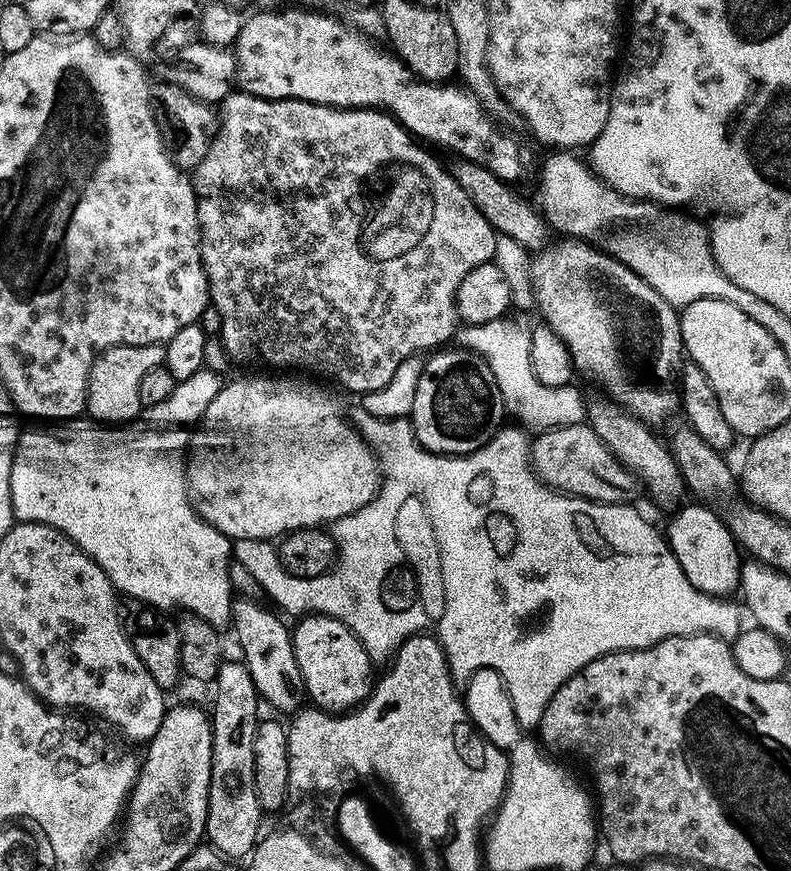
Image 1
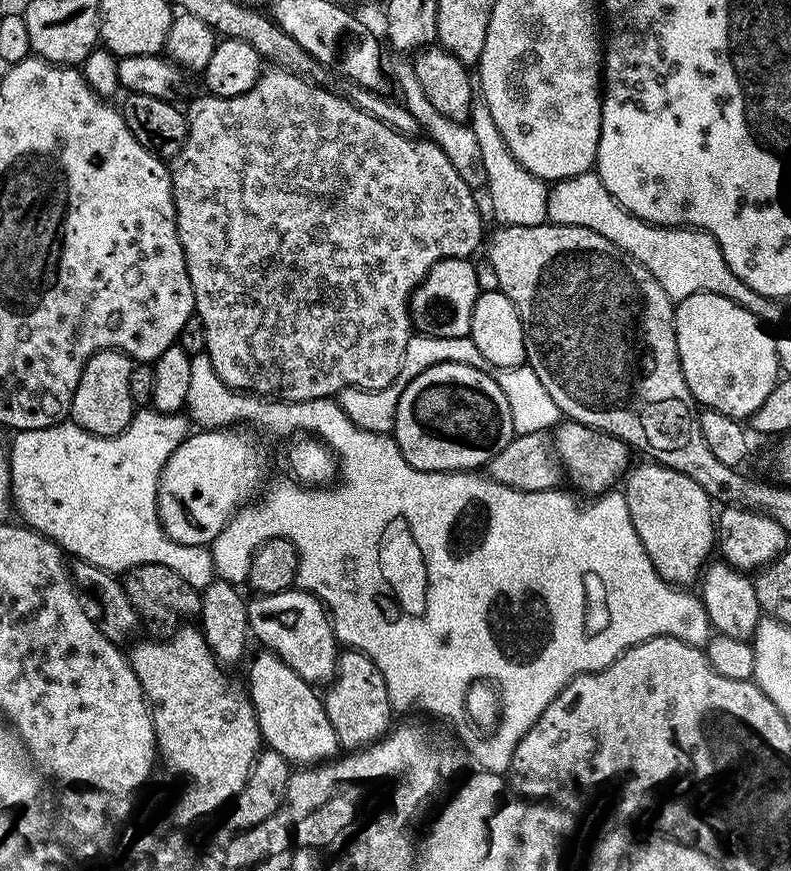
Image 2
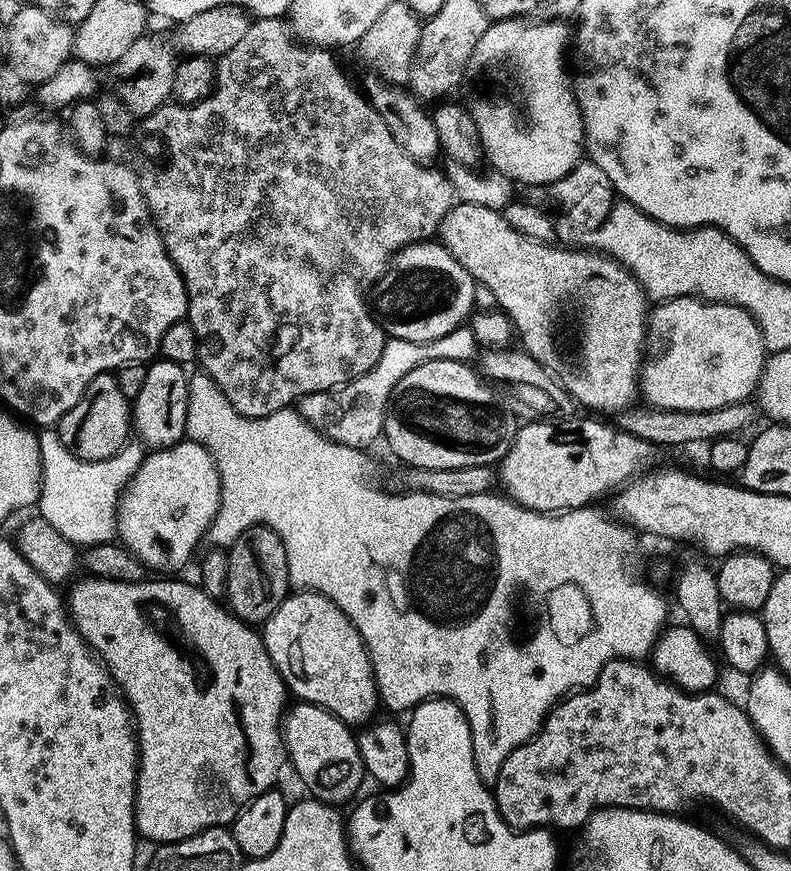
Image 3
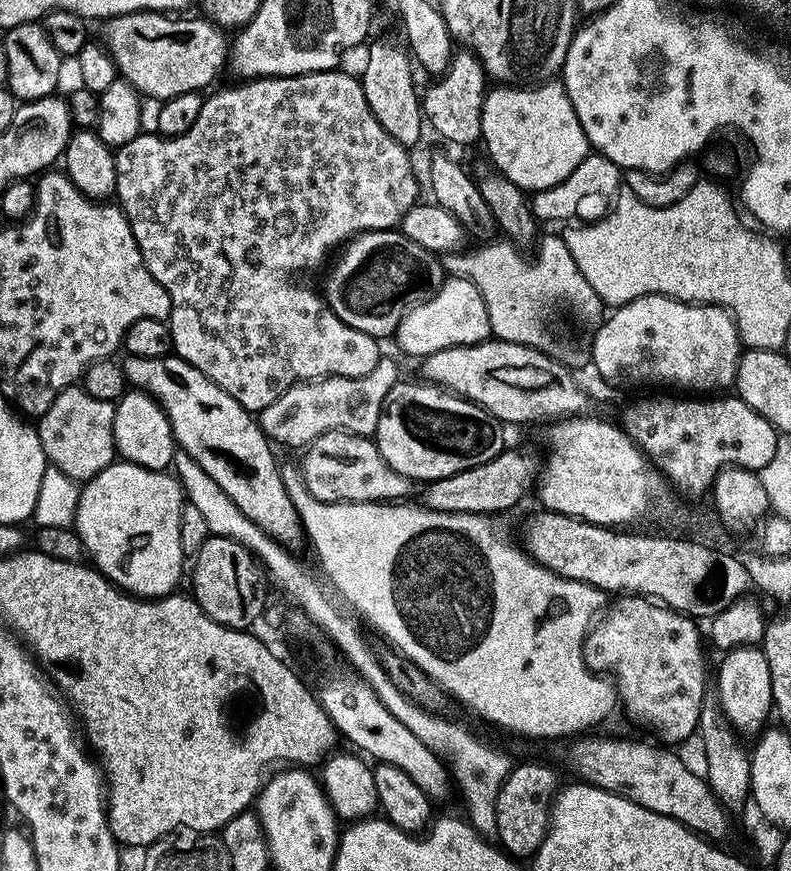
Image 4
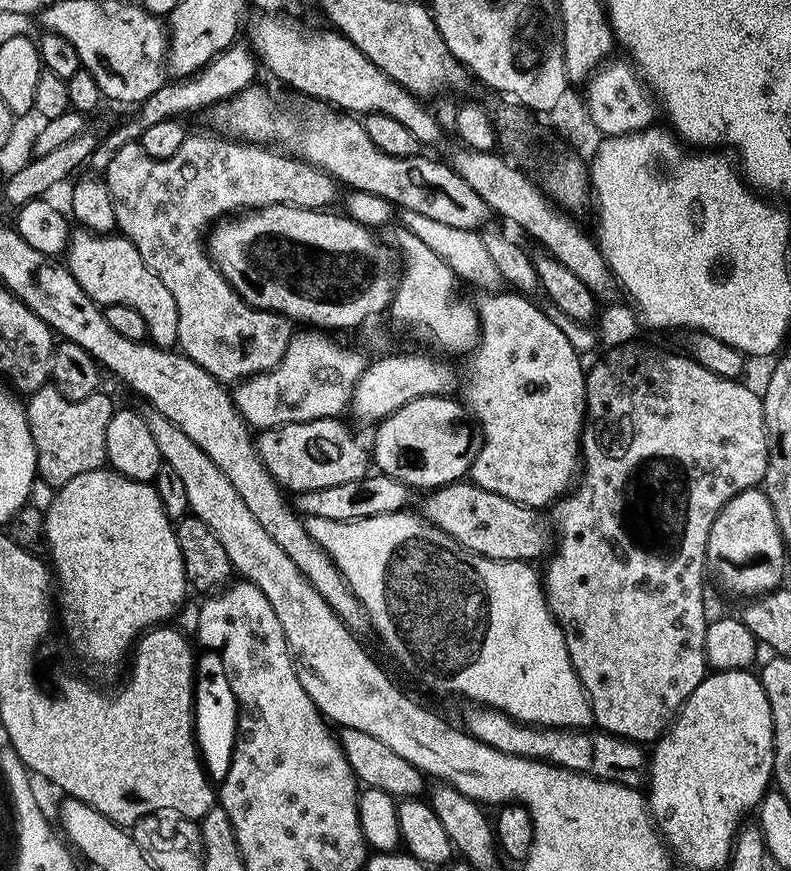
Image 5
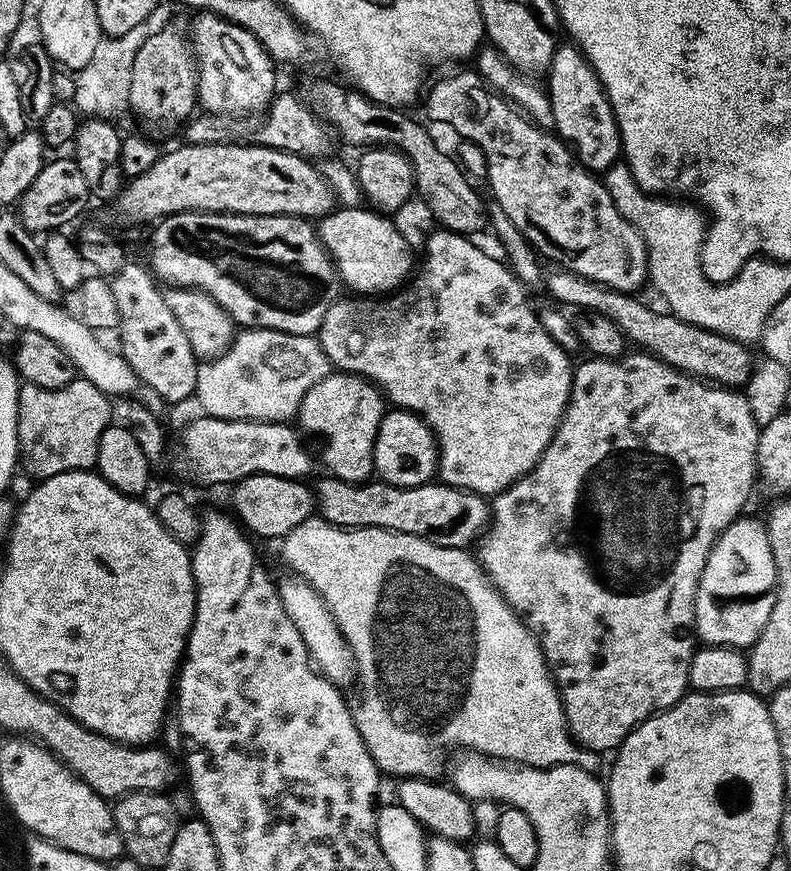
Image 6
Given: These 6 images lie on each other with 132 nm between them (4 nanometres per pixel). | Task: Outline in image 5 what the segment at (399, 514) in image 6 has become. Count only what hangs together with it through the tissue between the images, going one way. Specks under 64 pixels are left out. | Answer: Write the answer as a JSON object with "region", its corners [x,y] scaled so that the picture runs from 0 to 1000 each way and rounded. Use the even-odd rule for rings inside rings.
{"region":[[[578,553],[547,560],[537,569],[541,571],[536,574],[535,596],[574,618],[590,634],[603,634],[621,643],[678,645],[694,633],[694,598],[689,594],[686,597],[681,587],[645,576],[645,572],[635,572],[635,567],[609,563],[595,553]]]}

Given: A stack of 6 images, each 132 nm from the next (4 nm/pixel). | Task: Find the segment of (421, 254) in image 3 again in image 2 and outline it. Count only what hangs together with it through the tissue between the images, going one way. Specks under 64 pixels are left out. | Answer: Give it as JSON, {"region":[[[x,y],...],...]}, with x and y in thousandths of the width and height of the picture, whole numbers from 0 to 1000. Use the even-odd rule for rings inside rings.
{"region":[[[569,296],[555,299],[540,317],[521,332],[518,362],[527,382],[545,383],[550,388],[584,388],[595,379],[595,361],[601,344],[607,340],[603,304],[595,297]]]}

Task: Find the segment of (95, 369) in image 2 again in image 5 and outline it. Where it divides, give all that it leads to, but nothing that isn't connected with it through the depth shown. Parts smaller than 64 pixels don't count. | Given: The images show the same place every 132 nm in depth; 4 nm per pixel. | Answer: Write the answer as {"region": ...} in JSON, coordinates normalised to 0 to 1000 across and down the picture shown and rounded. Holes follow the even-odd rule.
{"region":[[[57,443],[39,451],[33,459],[35,488],[46,518],[46,544],[64,560],[77,560],[99,544],[125,542],[133,536],[134,489],[144,472],[144,463],[130,449],[114,457],[86,459],[70,443]]]}

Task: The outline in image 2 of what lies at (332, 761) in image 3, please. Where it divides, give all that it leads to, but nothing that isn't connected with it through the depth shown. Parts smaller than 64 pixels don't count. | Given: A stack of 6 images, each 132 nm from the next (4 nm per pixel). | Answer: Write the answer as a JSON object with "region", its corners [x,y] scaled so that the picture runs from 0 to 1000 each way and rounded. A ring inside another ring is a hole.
{"region":[[[338,746],[319,758],[314,767],[314,803],[319,805],[319,817],[329,835],[330,851],[343,862],[357,866],[369,879],[398,879],[424,869],[427,863],[422,834],[412,824],[408,803],[401,791],[389,785],[351,751]]]}

